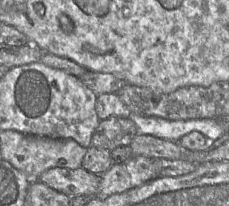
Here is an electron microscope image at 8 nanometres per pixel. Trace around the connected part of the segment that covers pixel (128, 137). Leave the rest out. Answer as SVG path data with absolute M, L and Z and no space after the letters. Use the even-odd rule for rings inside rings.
M110 117L100 120L93 136L92 146L109 151L130 145L138 134L135 123L129 118Z

